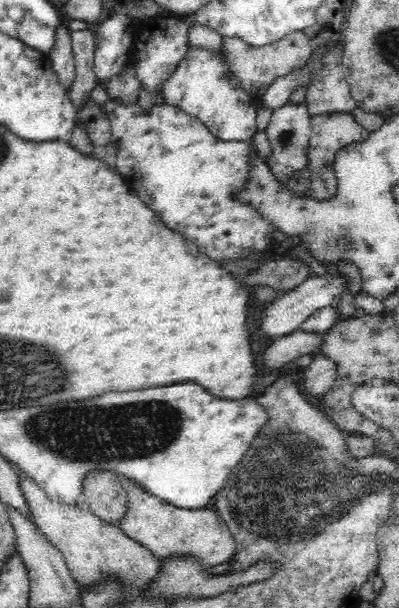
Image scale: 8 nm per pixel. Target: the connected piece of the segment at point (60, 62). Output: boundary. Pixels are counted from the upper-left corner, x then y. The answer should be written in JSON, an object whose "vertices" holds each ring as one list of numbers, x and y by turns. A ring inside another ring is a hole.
{"vertices":[[62,23,56,31,55,45,50,53,57,85,68,91,76,75,75,56,72,50,71,30]]}

